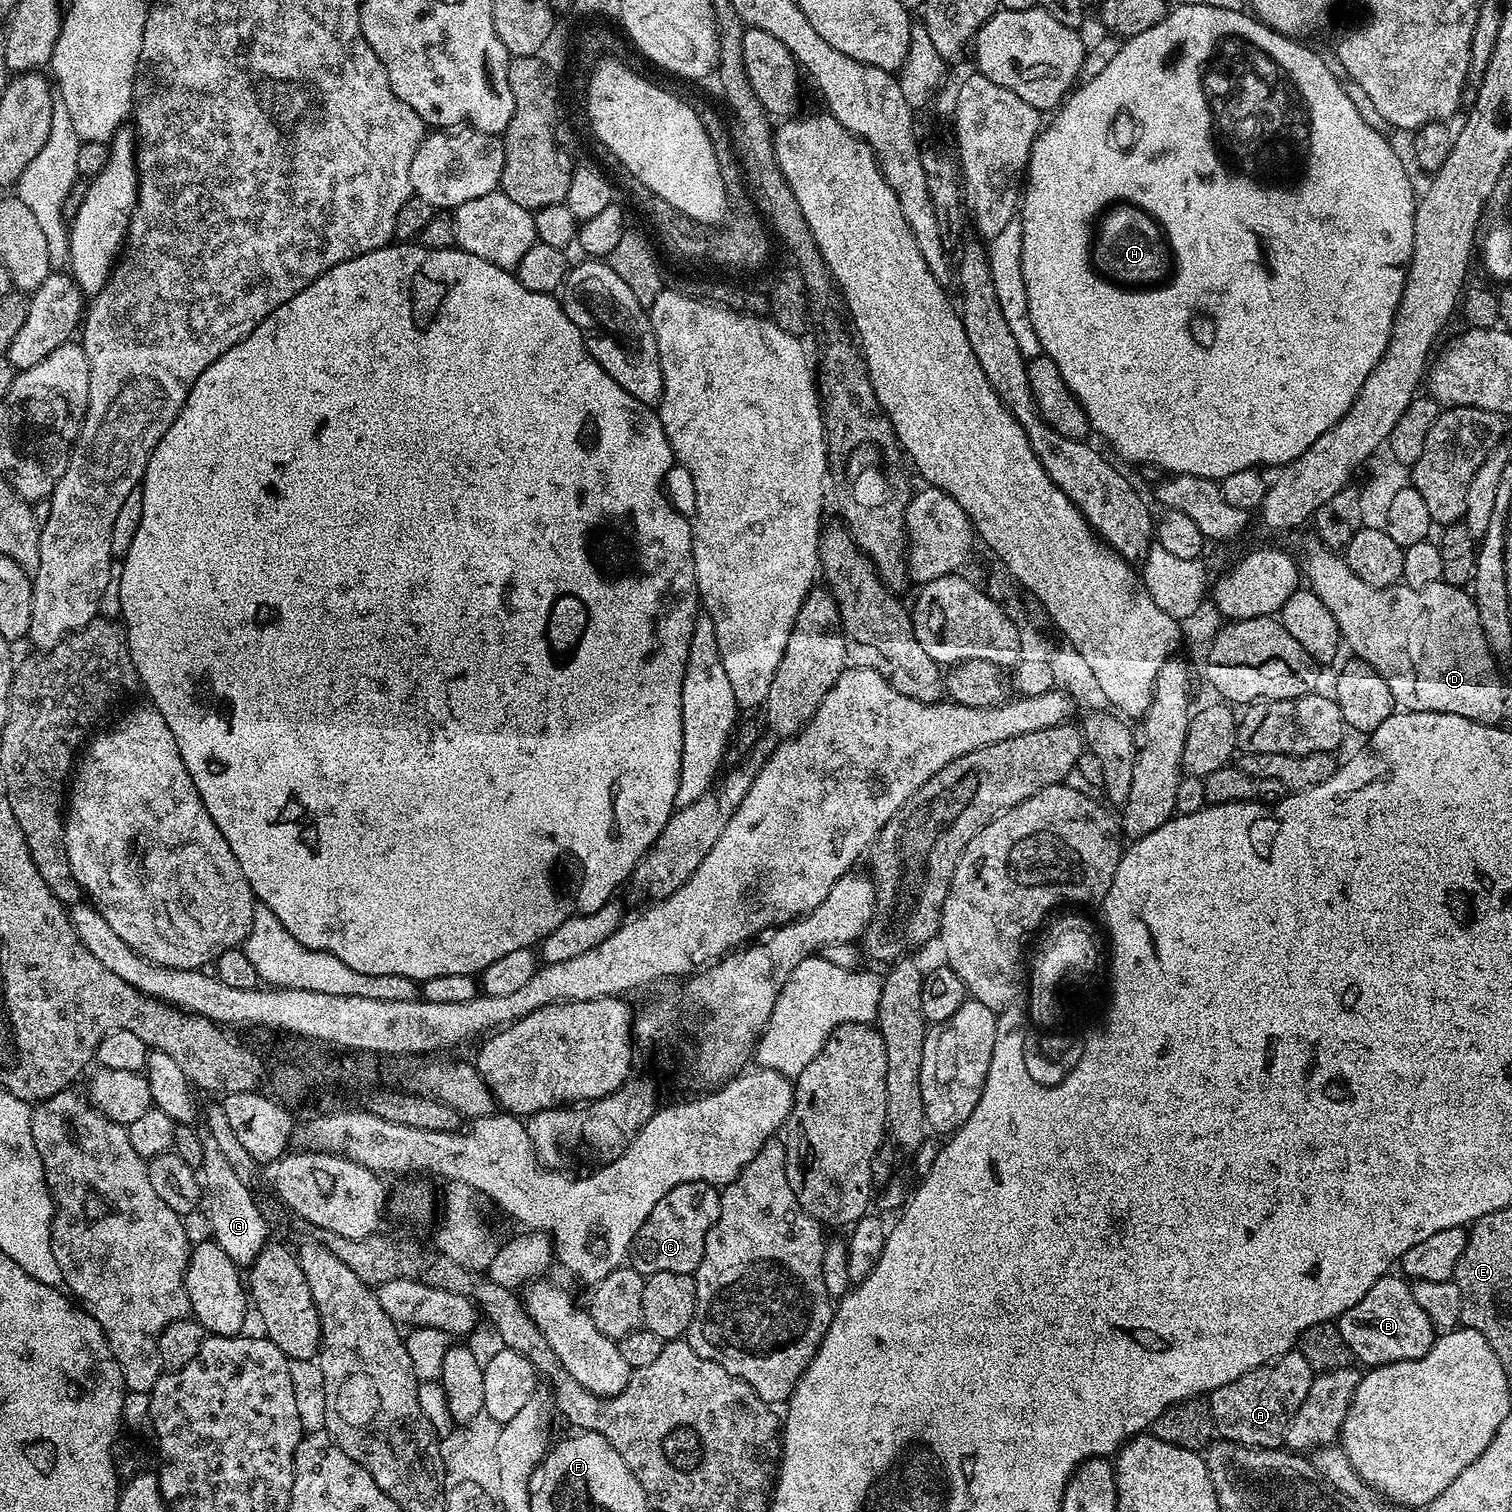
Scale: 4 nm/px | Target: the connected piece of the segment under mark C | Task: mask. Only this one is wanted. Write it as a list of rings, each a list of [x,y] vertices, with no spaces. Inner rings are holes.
[[[682,1182],[658,1201],[650,1210],[650,1218],[642,1222],[642,1230],[632,1243],[630,1266],[646,1278],[659,1272],[692,1274],[702,1262],[706,1234],[718,1222],[720,1192],[706,1182]]]

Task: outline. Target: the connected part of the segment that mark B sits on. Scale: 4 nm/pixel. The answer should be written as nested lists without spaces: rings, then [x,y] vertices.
[[[1392,1275],[1380,1276],[1378,1282],[1374,1282],[1366,1294],[1362,1294],[1359,1302],[1338,1318],[1342,1342],[1346,1342],[1353,1357],[1357,1361],[1360,1359],[1359,1363],[1364,1366],[1422,1358],[1438,1335],[1436,1325],[1426,1318],[1426,1310],[1414,1302],[1409,1281]]]

